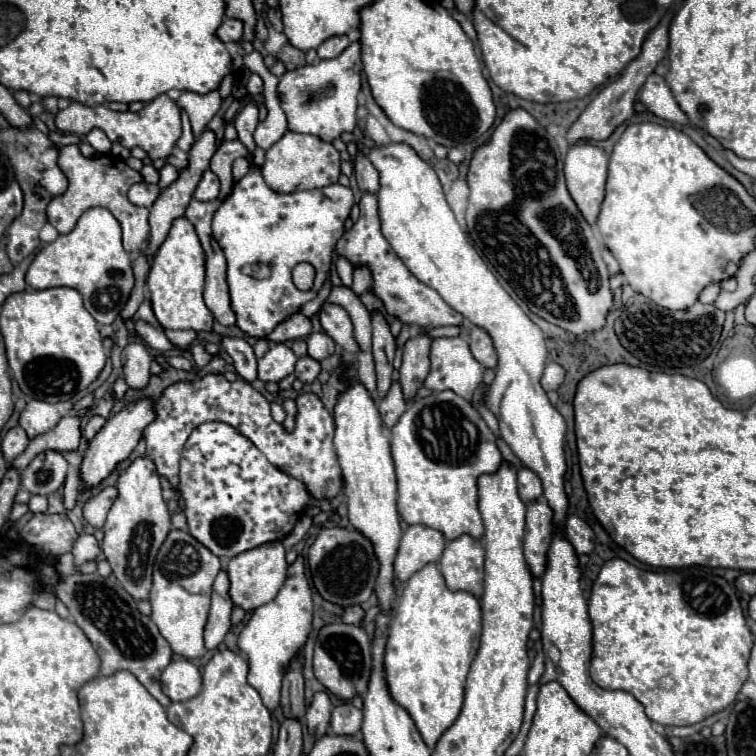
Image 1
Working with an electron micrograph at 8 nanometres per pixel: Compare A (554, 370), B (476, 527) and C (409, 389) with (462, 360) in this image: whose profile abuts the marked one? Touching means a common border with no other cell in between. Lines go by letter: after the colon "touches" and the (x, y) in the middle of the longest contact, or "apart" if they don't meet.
A: apart
B: touches (454, 392)
C: touches (429, 361)

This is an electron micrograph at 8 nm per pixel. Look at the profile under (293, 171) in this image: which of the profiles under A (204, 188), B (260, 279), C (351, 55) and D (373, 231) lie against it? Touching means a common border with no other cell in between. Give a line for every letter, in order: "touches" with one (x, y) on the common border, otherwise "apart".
A: apart
B: touches (295, 190)
C: touches (310, 134)
D: apart

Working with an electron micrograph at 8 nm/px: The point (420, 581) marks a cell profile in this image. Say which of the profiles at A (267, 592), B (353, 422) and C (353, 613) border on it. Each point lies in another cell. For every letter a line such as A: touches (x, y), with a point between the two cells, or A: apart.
A: apart
B: touches (394, 601)
C: apart

